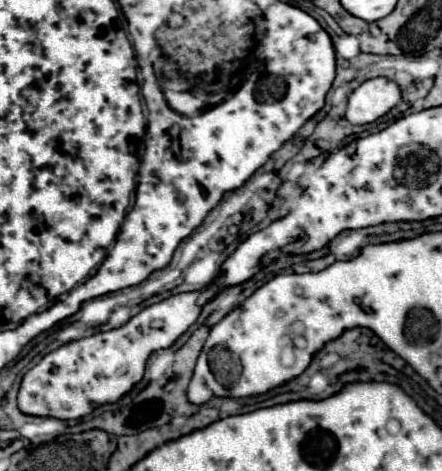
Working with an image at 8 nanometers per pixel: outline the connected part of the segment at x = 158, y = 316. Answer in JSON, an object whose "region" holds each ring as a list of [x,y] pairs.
{"region":[[[175,294],[141,310],[121,328],[69,342],[43,356],[41,362],[23,376],[19,410],[31,416],[71,420],[87,416],[99,404],[117,402],[143,378],[149,354],[169,348],[191,324],[193,310],[185,310],[185,294]]]}

